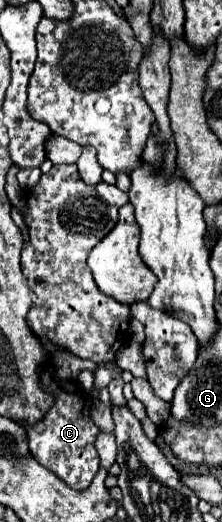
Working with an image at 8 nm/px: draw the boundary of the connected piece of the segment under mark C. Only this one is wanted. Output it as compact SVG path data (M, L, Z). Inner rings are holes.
M46 353L46 363L40 367L40 387L54 397L54 405L48 409L46 417L36 423L18 421L26 431L26 441L30 453L40 461L40 465L54 471L66 485L74 489L88 489L98 467L100 459L94 447L94 441L100 429L94 425L90 417L90 401L92 397L82 391L76 379L60 379L50 365L50 355Z

